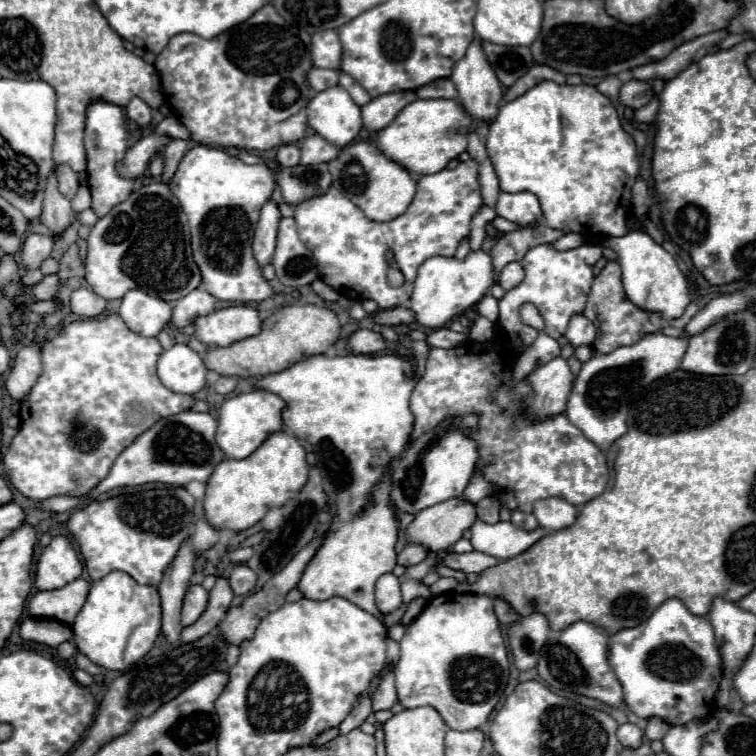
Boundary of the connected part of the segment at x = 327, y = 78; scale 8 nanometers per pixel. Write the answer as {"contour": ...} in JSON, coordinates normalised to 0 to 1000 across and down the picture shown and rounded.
{"contour":[[[411,90],[406,98],[406,106],[411,111],[411,116],[430,119],[433,114],[443,114],[448,108],[448,93],[438,93],[438,90]]]}

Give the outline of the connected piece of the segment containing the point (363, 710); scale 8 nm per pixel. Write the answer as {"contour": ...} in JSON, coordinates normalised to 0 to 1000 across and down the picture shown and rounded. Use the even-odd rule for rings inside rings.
{"contour":[[[483,921],[483,923],[475,929],[475,934],[467,937],[464,944],[448,958],[448,971],[459,971],[459,968],[464,968],[467,963],[475,963],[491,942],[493,942],[493,939],[491,939],[491,926],[488,926],[488,921]]]}

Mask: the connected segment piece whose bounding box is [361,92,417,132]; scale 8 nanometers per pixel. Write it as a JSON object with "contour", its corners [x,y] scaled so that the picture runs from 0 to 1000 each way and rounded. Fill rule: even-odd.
{"contour":[[[517,122],[493,130],[483,138],[480,146],[480,167],[491,175],[501,175],[517,164],[517,159],[546,132],[552,132],[549,122]]]}

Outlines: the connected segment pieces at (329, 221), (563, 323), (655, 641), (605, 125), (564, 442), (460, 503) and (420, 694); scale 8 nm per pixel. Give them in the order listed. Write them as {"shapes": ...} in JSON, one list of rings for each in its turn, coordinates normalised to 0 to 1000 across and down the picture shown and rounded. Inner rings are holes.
{"shapes":[[[[618,212],[618,214],[607,214],[607,220],[599,225],[586,222],[575,230],[554,233],[546,267],[541,270],[536,283],[530,283],[515,294],[488,291],[462,262],[456,262],[448,251],[443,251],[443,246],[435,246],[435,251],[425,259],[417,259],[417,262],[409,262],[409,265],[390,270],[390,286],[388,288],[393,294],[398,320],[414,333],[414,339],[419,344],[419,360],[422,360],[422,368],[427,373],[459,394],[470,394],[470,397],[472,394],[478,394],[478,397],[491,394],[501,402],[504,410],[509,410],[509,407],[536,405],[541,399],[544,384],[546,384],[546,370],[552,365],[552,354],[565,341],[570,341],[575,336],[586,336],[586,339],[602,336],[607,320],[615,312],[620,312],[623,288],[636,275],[636,270],[639,270],[639,265],[636,265],[636,254],[634,254],[631,217],[626,212]],[[515,331],[520,333],[517,344],[512,341]],[[517,349],[522,349],[525,357],[530,357],[530,362],[536,365],[536,373],[528,381],[520,381],[512,373],[512,360],[515,360]]],[[[713,323],[689,341],[689,352],[694,354],[694,370],[673,384],[665,397],[660,397],[660,431],[668,437],[671,447],[689,450],[694,458],[705,455],[710,447],[710,437],[702,431],[694,431],[687,415],[687,407],[694,399],[702,399],[710,405],[716,421],[721,423],[721,439],[729,447],[739,447],[747,442],[753,421],[758,415],[769,415],[776,392],[784,376],[784,352],[795,341],[795,325],[792,323],[771,323],[758,331],[734,331],[729,323]]],[[[898,791],[877,796],[858,820],[840,831],[824,831],[806,841],[803,876],[824,910],[824,926],[845,950],[874,950],[882,958],[909,958],[914,952],[935,950],[943,942],[943,921],[956,894],[956,873],[940,823],[933,815],[919,815]]],[[[721,106],[710,114],[705,114],[702,119],[697,119],[692,127],[665,138],[660,143],[660,151],[657,156],[647,164],[647,175],[644,175],[644,185],[642,185],[642,193],[644,193],[644,204],[652,214],[652,222],[660,233],[660,246],[665,254],[687,254],[687,251],[702,251],[716,272],[718,272],[718,283],[724,288],[724,299],[729,302],[737,302],[742,307],[763,307],[763,310],[771,310],[774,315],[806,315],[806,312],[824,312],[829,310],[829,299],[827,299],[827,291],[832,286],[832,278],[835,278],[835,246],[845,230],[845,217],[843,217],[843,196],[840,196],[840,188],[837,183],[821,169],[821,159],[811,143],[811,138],[806,135],[803,127],[798,127],[795,122],[790,122],[787,114],[779,111],[753,112],[734,111],[729,106]]],[[[618,452],[597,463],[570,460],[562,495],[544,521],[544,545],[549,553],[541,585],[570,571],[589,553],[612,553],[628,548],[634,553],[631,571],[620,574],[631,585],[634,611],[628,624],[644,638],[676,648],[687,664],[687,675],[700,680],[705,664],[716,659],[745,659],[761,669],[790,659],[806,635],[798,598],[782,587],[771,571],[758,563],[747,548],[724,556],[700,556],[694,532],[702,521],[697,500],[681,503],[671,479],[657,481],[657,458],[652,452]]],[[[597,659],[549,680],[536,704],[544,720],[557,720],[578,730],[599,722],[610,706],[623,698],[628,685],[631,677],[626,667],[610,659]]],[[[589,783],[570,791],[560,810],[538,828],[528,854],[530,870],[522,884],[522,910],[528,929],[536,937],[570,934],[583,944],[597,966],[628,966],[644,955],[673,897],[671,857],[660,833],[660,820],[652,810],[649,788]]]]}

